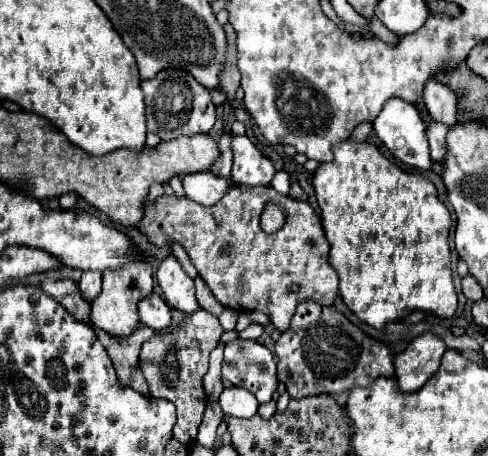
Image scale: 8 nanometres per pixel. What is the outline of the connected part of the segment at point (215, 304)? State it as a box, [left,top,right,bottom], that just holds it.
[196,276,224,314]

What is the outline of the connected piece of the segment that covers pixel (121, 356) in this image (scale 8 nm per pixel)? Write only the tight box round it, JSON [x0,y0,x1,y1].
[94,324,154,396]

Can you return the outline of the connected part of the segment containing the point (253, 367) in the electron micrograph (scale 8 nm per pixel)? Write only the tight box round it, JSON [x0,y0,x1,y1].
[222,340,278,404]

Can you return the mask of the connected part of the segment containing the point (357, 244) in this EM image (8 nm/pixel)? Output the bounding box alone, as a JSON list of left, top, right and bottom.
[312,138,458,328]

